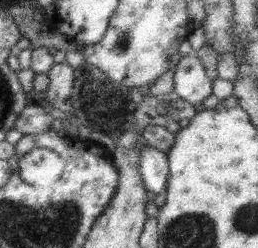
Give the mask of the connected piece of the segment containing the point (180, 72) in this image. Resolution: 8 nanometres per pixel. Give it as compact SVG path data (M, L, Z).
M181 57L175 68L173 80L173 91L189 106L202 103L212 93L212 79L208 77L202 62L196 57Z

